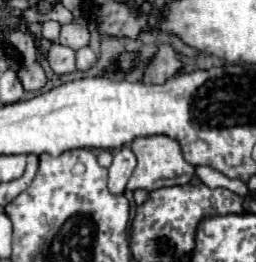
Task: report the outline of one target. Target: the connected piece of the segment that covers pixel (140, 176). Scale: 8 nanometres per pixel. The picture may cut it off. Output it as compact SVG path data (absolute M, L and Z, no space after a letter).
M153 135L153 137L141 137L131 143L131 151L137 157L137 167L127 183L127 189L145 189L145 191L155 191L161 187L171 187L171 185L185 185L195 177L195 167L189 165L183 159L181 147L175 139L169 139L165 135Z

